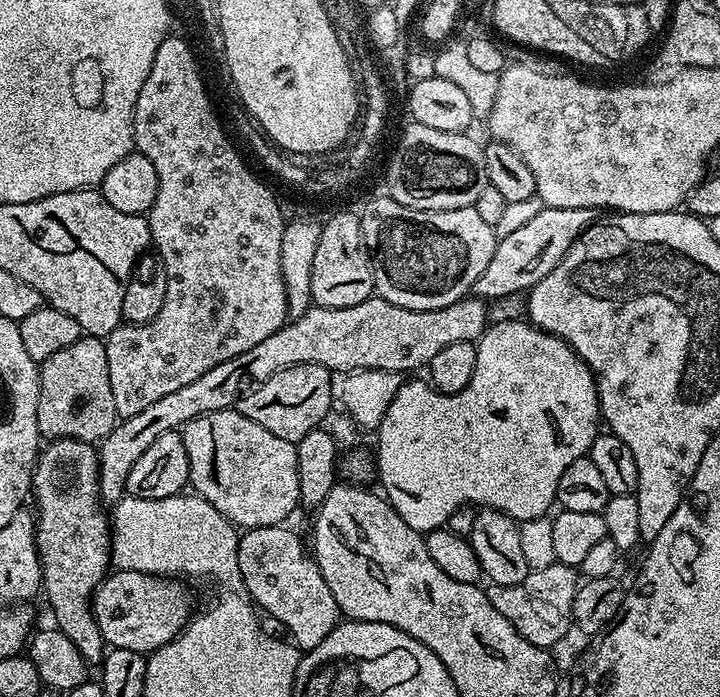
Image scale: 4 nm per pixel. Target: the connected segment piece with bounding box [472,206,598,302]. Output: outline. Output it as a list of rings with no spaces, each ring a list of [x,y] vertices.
[[[545,206],[537,216],[530,218],[530,222],[526,222],[526,226],[514,230],[514,234],[506,234],[497,239],[494,258],[490,258],[486,270],[478,274],[478,282],[474,282],[472,292],[485,302],[500,300],[515,292],[527,293],[538,282],[542,282],[542,278],[546,278],[546,274],[550,274],[558,262],[562,262],[572,243],[591,226],[597,216],[597,209],[594,208]]]

